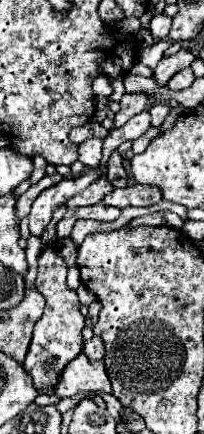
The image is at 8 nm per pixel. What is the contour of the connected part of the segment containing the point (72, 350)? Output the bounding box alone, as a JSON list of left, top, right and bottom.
[23,246,85,394]

